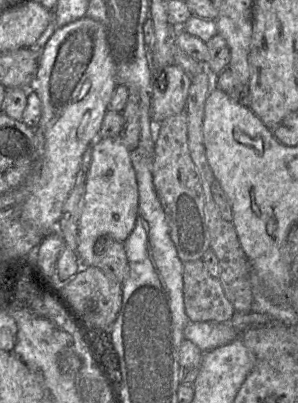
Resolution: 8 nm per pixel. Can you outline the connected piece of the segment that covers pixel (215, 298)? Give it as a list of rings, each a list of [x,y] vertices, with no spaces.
[[[202,259],[183,263],[184,307],[190,321],[193,322],[229,322],[235,313],[227,299],[222,284],[208,272]]]

